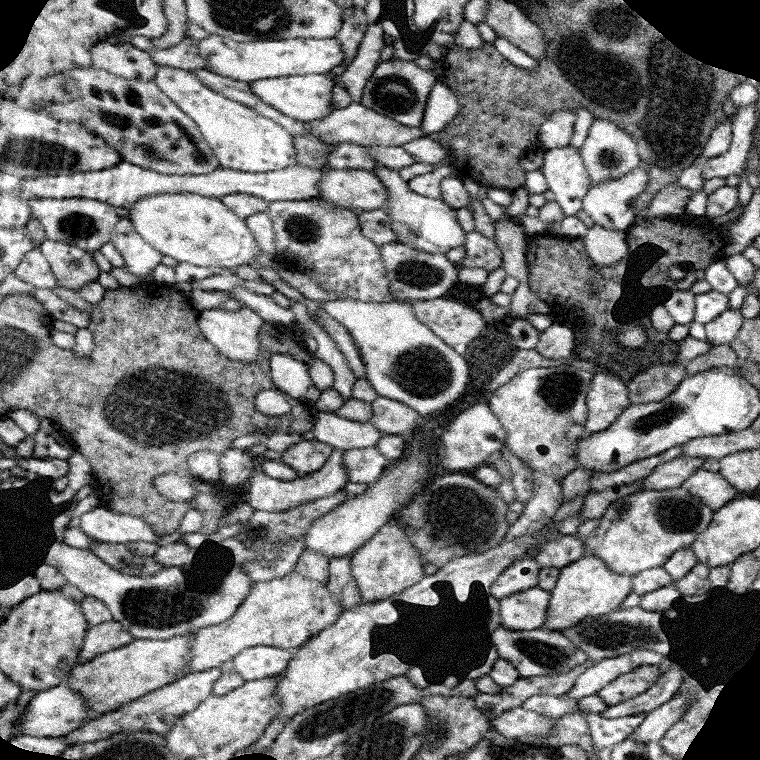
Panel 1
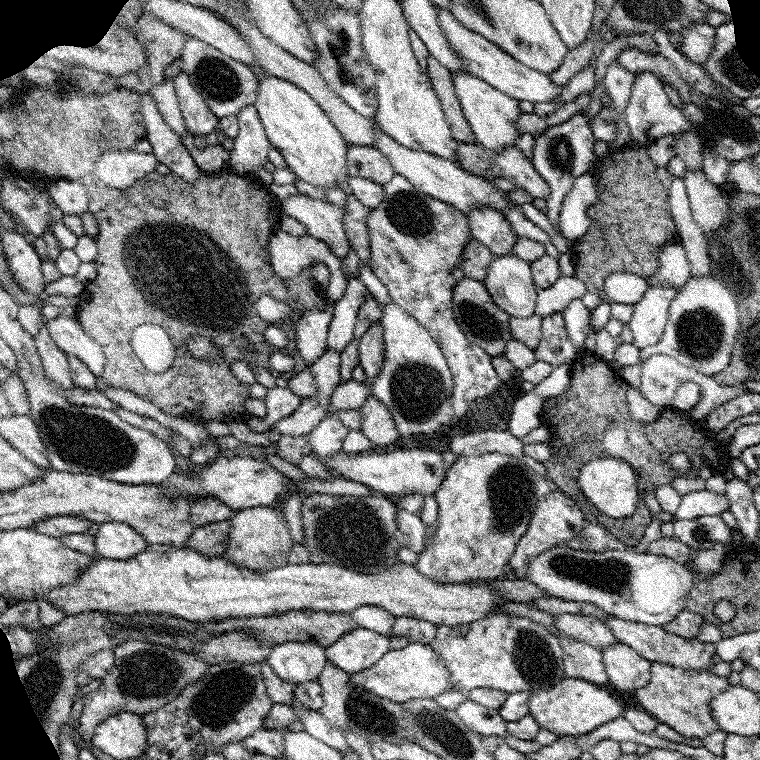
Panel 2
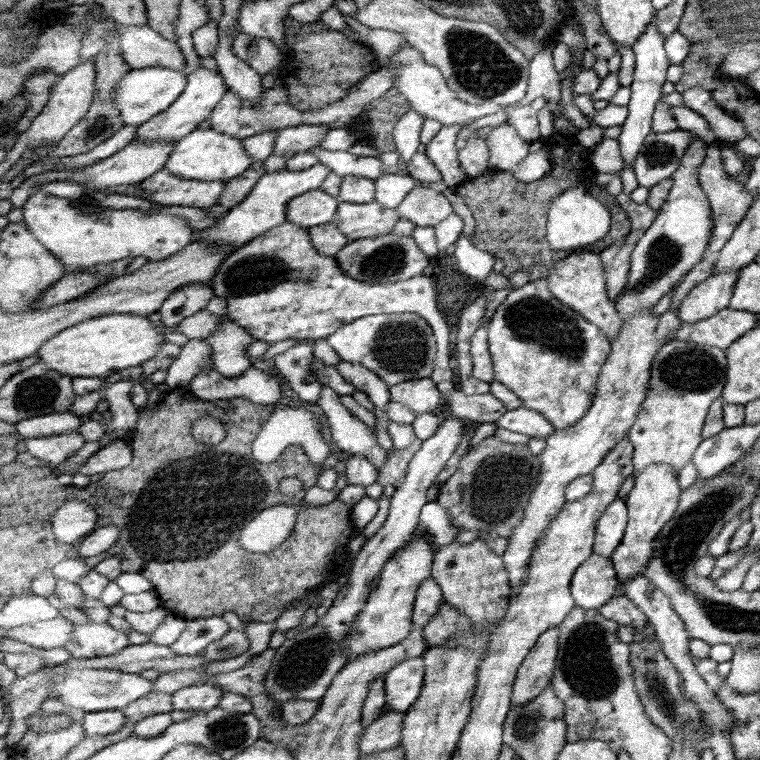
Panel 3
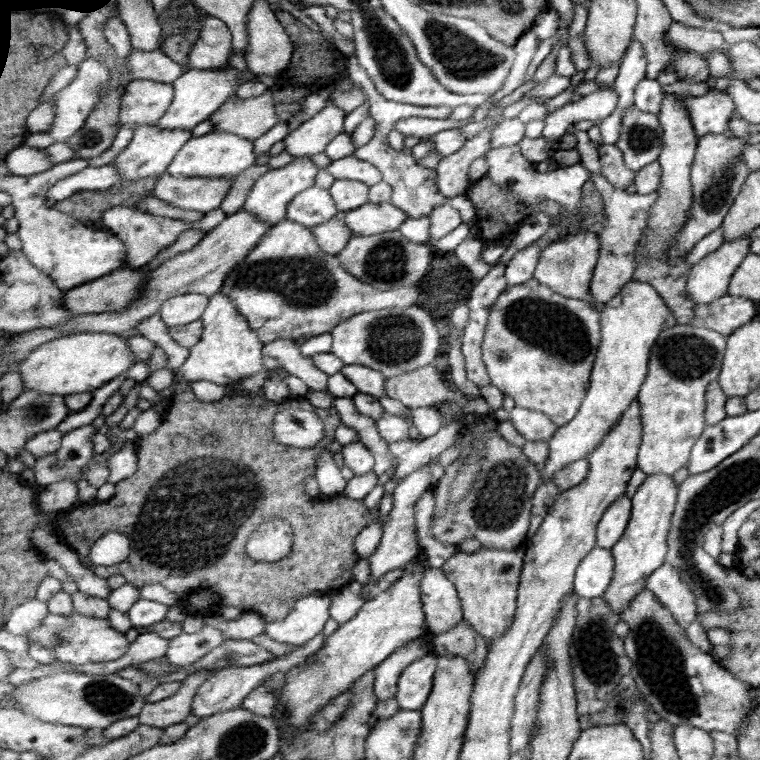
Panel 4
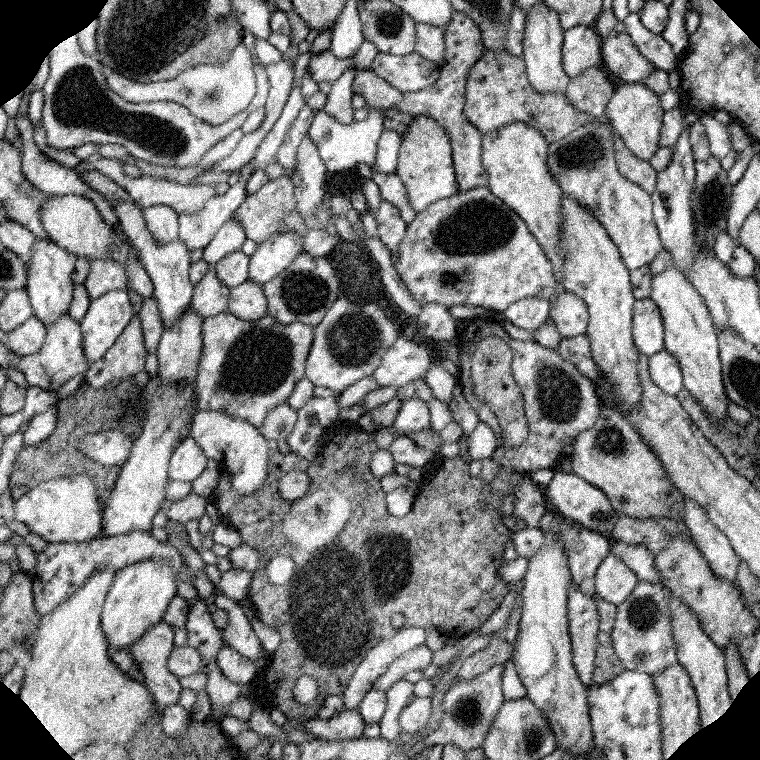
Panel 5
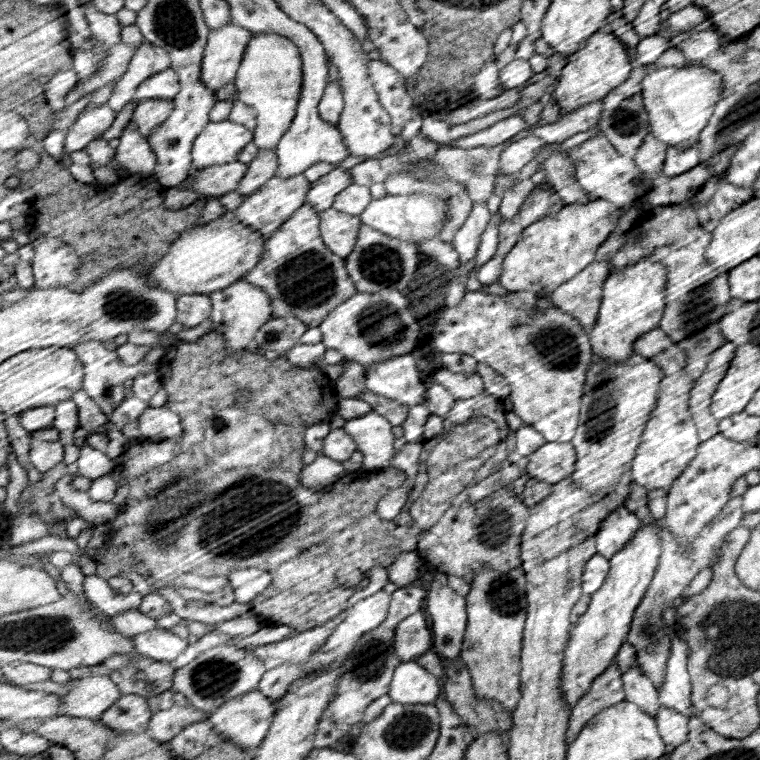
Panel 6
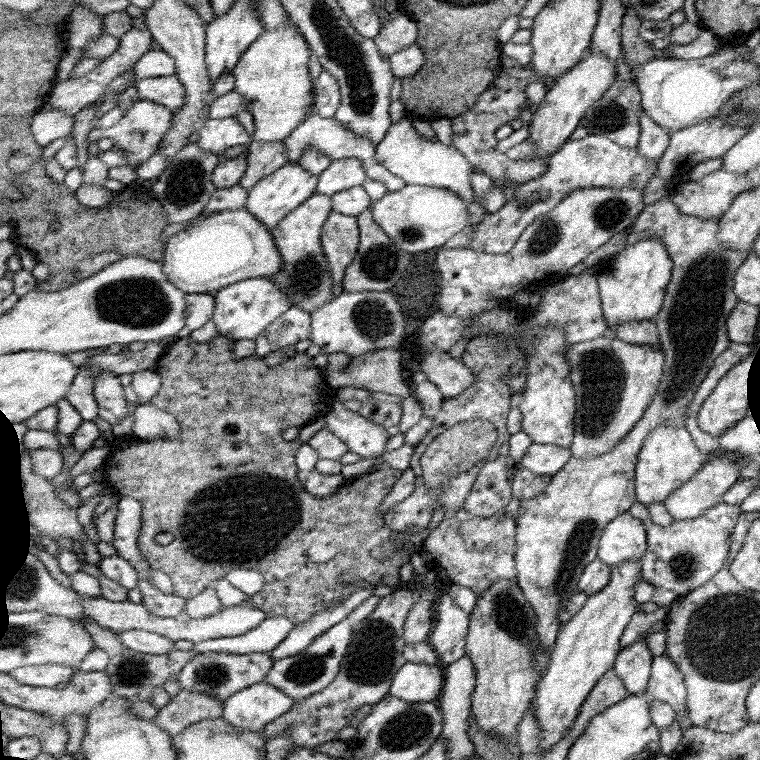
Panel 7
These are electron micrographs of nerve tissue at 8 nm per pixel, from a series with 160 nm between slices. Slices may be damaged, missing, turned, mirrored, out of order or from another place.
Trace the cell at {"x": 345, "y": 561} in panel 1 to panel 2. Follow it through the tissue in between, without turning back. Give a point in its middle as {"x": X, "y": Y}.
{"x": 210, "y": 543}

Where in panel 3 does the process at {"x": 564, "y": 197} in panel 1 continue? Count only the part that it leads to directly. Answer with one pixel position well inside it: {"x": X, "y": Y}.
{"x": 423, "y": 85}

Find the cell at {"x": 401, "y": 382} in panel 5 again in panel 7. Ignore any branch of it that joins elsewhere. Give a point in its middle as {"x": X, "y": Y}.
{"x": 381, "y": 372}

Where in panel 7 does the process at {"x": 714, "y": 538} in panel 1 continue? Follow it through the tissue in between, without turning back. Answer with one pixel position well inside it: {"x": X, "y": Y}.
{"x": 732, "y": 396}

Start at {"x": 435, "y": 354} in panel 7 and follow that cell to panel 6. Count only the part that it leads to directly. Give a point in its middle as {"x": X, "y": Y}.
{"x": 469, "y": 387}

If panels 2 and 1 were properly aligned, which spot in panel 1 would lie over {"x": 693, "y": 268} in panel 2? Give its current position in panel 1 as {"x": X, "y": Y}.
{"x": 571, "y": 108}

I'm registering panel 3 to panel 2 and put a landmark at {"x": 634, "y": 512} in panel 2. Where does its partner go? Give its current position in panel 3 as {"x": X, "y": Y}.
{"x": 612, "y": 212}

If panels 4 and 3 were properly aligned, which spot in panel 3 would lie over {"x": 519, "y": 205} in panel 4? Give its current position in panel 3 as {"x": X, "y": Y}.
{"x": 526, "y": 211}

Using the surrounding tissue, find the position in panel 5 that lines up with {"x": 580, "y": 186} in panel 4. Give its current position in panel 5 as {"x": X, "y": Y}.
{"x": 391, "y": 102}

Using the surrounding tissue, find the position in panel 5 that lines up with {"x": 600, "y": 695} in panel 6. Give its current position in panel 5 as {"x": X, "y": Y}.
{"x": 757, "y": 456}

